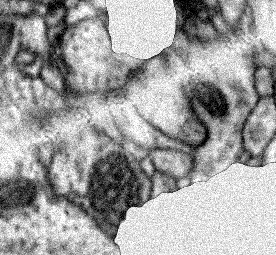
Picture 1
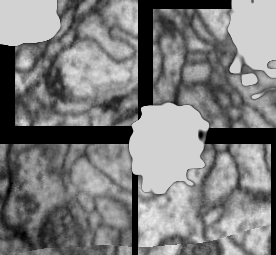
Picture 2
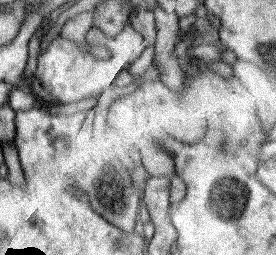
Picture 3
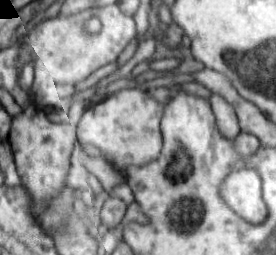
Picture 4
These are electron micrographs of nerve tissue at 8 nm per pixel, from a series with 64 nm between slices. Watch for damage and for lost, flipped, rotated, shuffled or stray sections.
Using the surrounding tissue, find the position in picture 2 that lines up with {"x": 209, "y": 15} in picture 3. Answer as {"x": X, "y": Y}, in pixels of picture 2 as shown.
{"x": 214, "y": 58}

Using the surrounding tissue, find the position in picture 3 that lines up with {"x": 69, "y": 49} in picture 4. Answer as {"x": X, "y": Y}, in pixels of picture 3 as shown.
{"x": 81, "y": 64}

